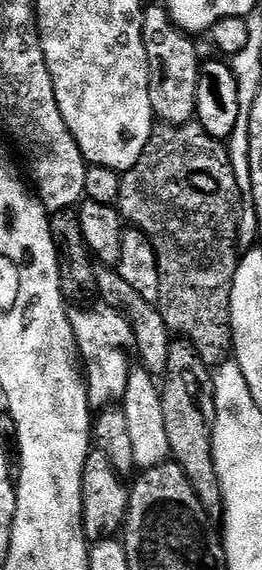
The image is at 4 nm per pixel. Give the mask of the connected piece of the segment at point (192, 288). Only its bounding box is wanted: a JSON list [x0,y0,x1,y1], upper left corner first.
[117,121,245,365]

